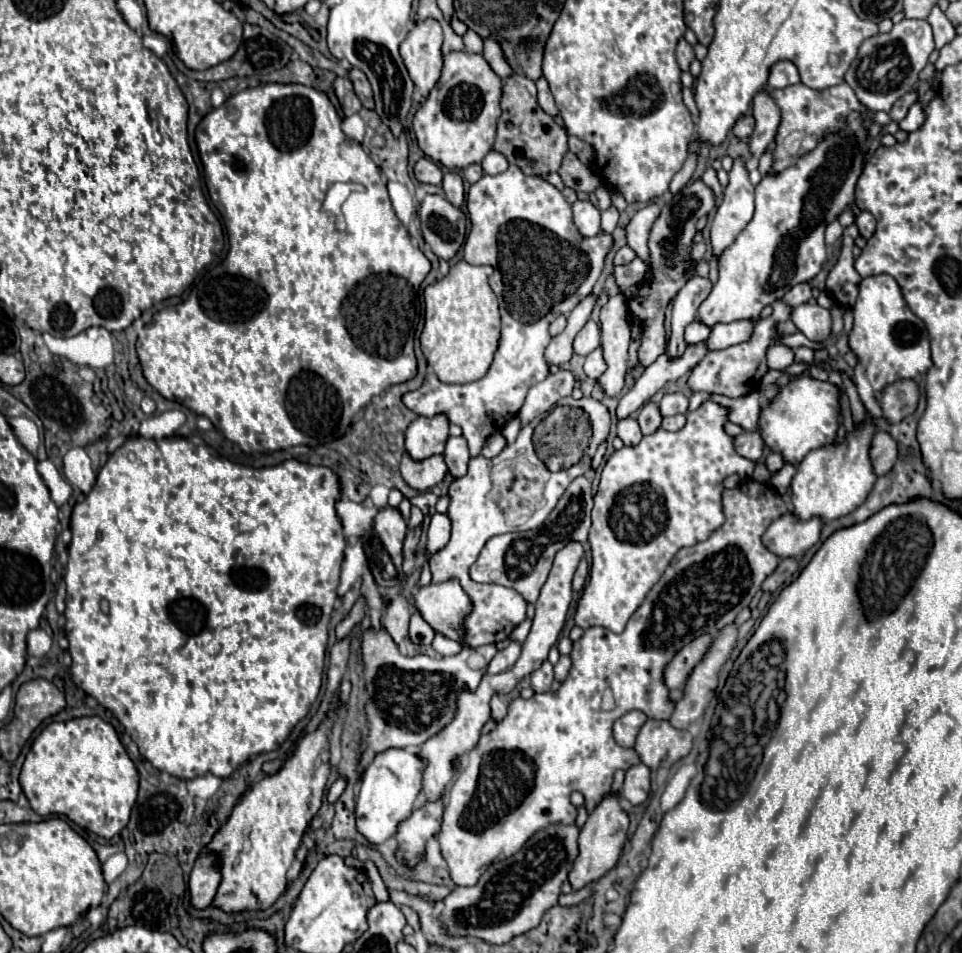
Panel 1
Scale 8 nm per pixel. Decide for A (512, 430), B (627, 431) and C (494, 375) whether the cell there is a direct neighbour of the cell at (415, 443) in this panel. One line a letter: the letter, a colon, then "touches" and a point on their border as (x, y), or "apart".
A: apart
B: apart
C: touches (436, 415)

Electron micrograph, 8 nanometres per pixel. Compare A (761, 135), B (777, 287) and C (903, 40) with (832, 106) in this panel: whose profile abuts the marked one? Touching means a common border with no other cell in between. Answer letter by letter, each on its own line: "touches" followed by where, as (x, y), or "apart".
A: touches (779, 110)
B: touches (820, 140)
C: touches (857, 96)

